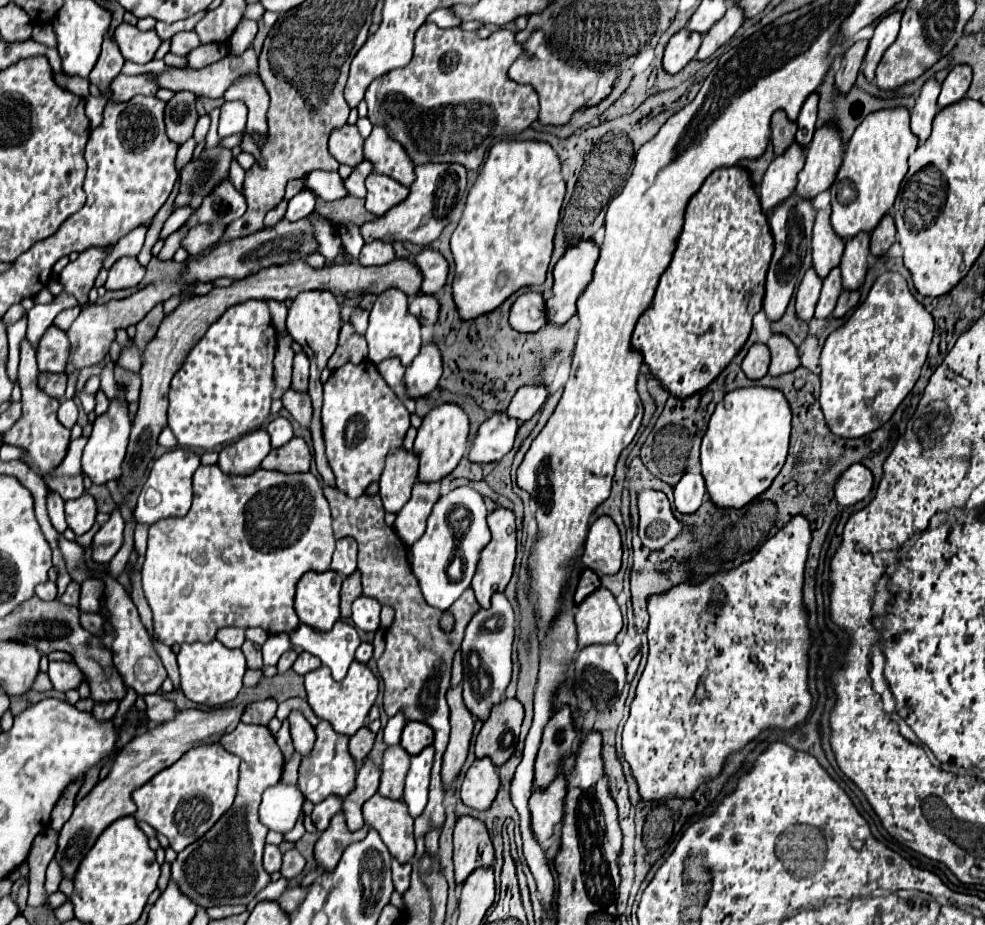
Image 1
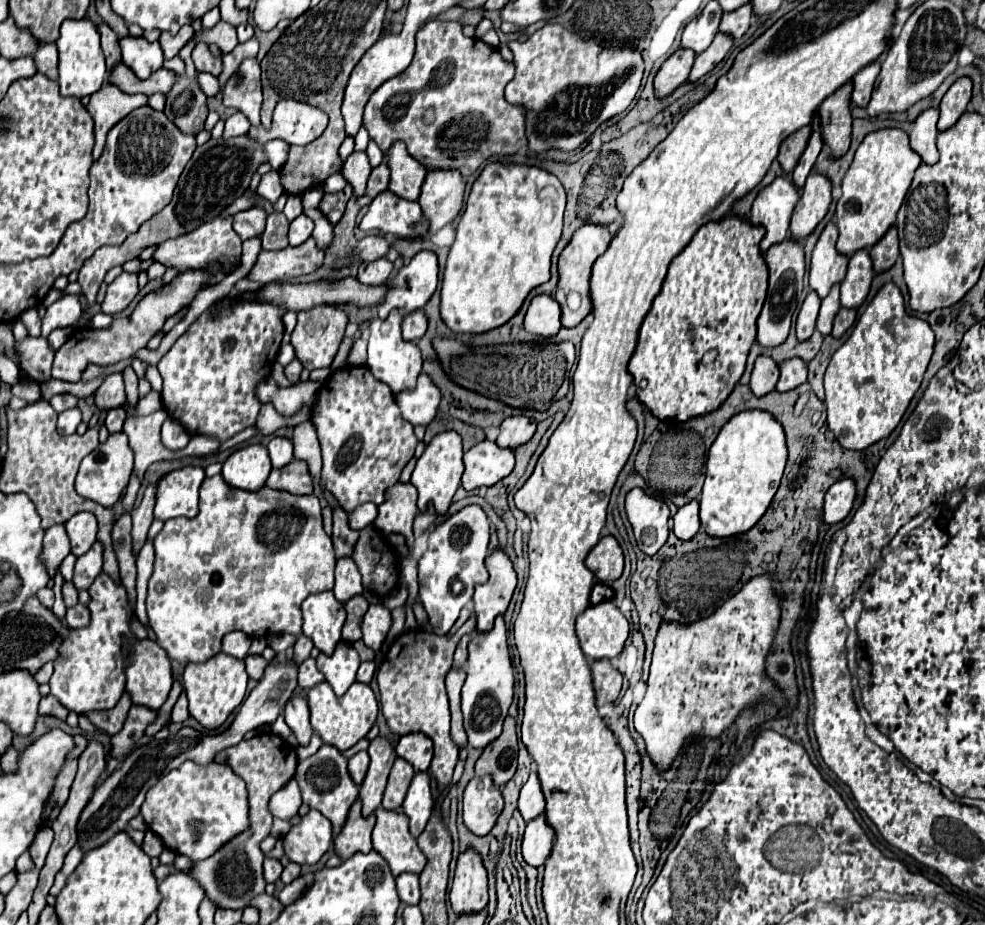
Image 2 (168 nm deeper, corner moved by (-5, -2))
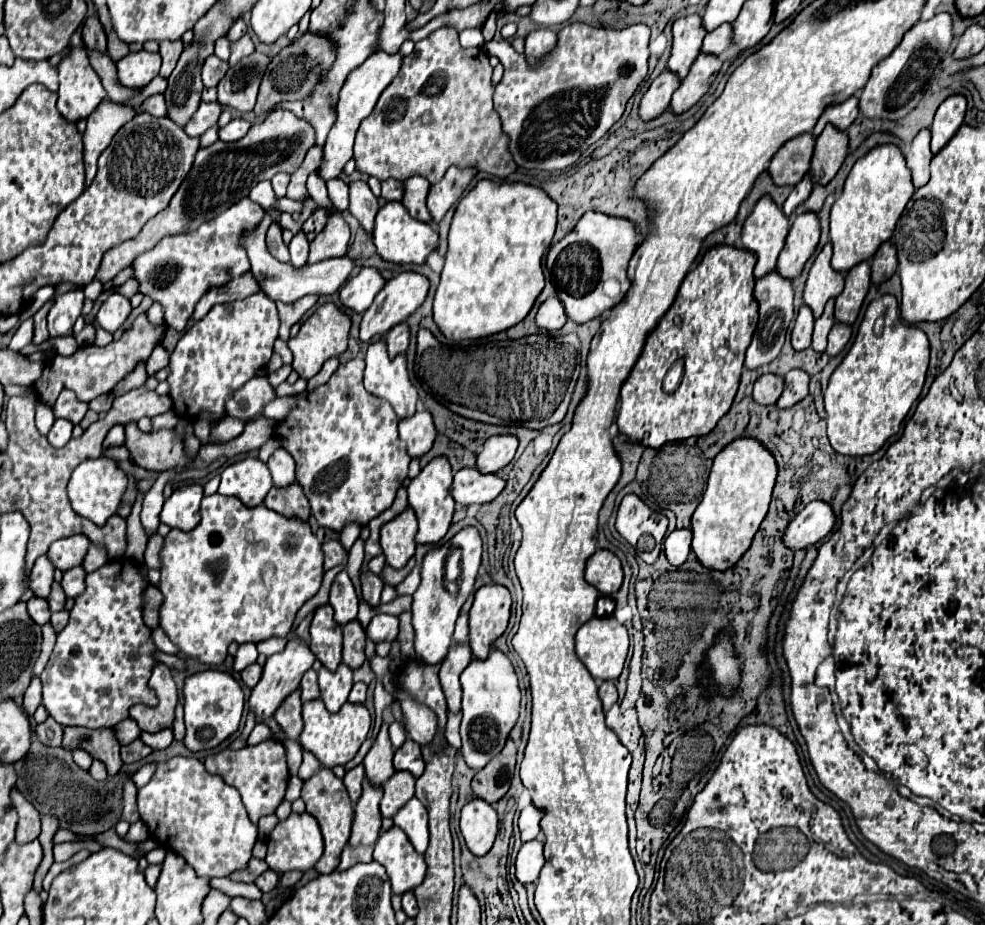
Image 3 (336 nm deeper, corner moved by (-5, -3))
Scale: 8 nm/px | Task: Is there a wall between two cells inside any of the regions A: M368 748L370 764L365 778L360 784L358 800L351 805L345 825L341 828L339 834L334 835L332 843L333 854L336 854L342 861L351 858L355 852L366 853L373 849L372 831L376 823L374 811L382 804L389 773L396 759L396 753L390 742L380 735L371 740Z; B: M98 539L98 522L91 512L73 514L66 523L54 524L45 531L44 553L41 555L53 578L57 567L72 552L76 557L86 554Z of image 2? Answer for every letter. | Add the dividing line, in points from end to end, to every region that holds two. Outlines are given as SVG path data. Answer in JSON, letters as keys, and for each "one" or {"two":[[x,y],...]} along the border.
{"A":{"two":[[359,798],[361,813],[364,816],[371,812],[373,813]]},"B":{"two":[[65,523],[64,527],[71,551]]}}

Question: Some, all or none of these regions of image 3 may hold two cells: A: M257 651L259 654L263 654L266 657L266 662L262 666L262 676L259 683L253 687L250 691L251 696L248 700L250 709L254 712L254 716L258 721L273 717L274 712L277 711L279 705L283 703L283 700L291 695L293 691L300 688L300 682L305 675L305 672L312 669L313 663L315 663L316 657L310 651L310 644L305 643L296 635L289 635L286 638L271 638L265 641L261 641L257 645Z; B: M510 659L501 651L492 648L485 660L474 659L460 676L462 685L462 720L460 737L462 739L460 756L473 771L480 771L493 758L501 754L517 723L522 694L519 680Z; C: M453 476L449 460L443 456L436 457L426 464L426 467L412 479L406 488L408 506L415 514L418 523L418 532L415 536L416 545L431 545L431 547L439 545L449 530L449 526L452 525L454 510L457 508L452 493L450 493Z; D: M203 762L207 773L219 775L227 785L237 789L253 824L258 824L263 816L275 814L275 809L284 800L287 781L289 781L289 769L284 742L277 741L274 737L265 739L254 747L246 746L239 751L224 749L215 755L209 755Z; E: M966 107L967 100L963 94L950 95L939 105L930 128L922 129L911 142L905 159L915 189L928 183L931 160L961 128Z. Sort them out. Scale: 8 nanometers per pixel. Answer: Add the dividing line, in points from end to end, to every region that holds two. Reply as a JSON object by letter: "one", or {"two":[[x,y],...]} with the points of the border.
{"A":{"two":[[288,637],[282,651],[266,658]]},"B":"one","C":"one","D":"one","E":{"two":[[930,128],[929,147],[934,155]]}}

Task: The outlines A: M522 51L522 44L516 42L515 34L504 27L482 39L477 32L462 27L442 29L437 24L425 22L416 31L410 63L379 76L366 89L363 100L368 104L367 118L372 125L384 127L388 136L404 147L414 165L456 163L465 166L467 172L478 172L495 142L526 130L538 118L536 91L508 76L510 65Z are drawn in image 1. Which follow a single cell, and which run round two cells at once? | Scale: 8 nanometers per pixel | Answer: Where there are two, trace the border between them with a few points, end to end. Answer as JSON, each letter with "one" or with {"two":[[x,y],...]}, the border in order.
{"A":"one"}

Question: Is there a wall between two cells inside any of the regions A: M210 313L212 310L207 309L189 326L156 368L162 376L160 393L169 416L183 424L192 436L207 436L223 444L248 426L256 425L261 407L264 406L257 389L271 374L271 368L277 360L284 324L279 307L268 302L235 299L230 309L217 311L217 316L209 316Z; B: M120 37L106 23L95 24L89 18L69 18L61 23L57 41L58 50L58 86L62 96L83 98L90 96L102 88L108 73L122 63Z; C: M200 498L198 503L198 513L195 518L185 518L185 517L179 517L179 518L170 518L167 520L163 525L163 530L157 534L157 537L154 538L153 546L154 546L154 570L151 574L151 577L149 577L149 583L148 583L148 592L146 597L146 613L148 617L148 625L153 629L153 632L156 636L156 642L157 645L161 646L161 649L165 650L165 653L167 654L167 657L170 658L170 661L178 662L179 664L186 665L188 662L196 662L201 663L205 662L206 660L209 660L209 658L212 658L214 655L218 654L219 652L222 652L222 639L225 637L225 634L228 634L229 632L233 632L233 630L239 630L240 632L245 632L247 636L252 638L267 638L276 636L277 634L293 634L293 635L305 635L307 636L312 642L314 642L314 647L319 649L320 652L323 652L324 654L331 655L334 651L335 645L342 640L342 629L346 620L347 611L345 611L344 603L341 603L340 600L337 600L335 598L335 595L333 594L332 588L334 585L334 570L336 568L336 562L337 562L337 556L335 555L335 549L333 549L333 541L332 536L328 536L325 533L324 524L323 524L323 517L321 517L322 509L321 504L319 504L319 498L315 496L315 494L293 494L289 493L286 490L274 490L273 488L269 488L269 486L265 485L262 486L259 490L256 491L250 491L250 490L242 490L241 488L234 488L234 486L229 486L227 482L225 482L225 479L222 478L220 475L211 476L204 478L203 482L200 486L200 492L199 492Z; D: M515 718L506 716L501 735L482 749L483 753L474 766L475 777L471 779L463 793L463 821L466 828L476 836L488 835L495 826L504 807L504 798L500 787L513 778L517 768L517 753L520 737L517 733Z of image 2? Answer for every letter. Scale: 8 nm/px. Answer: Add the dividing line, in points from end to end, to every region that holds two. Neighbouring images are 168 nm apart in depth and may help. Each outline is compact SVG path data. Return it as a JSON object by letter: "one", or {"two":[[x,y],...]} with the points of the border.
{"A":"one","B":{"two":[[98,26],[100,33],[99,43],[107,73]]},"C":{"two":[[331,590],[319,590],[309,593],[300,604],[302,634]]},"D":{"two":[[475,775],[481,777],[488,774],[499,787]]}}

